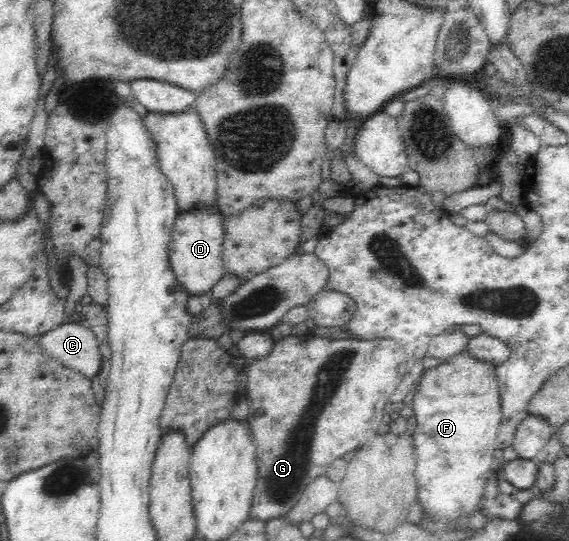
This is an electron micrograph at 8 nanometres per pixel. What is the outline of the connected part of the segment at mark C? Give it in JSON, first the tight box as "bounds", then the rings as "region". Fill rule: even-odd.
{"bounds":[38,322,102,379],"region":[[[64,322],[58,328],[38,335],[42,353],[54,357],[60,365],[91,379],[98,374],[102,355],[92,329],[80,322]]]}

